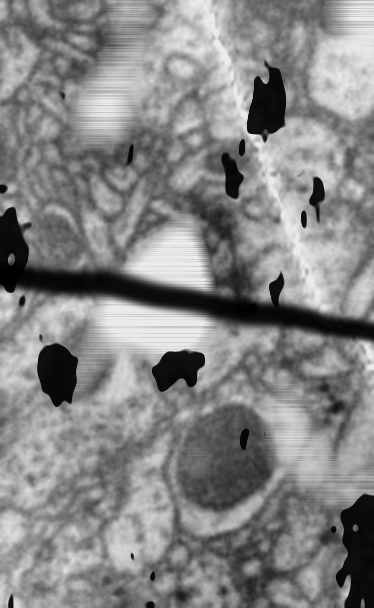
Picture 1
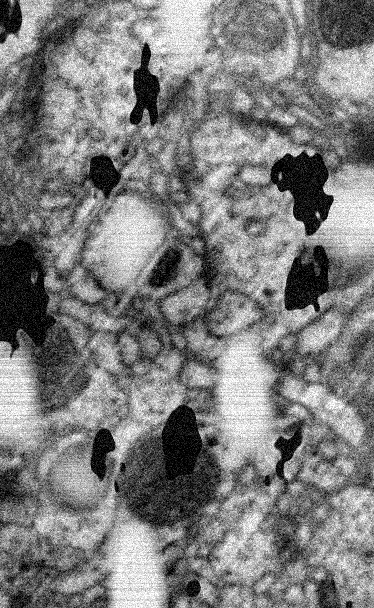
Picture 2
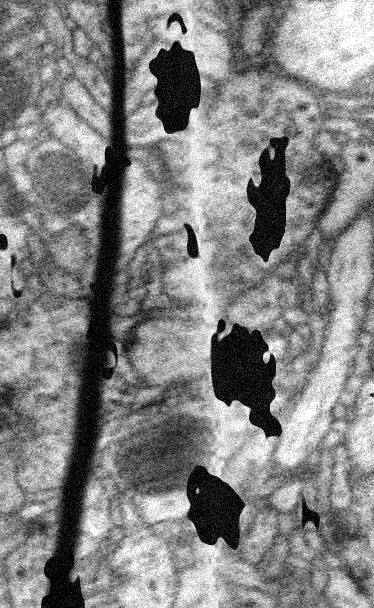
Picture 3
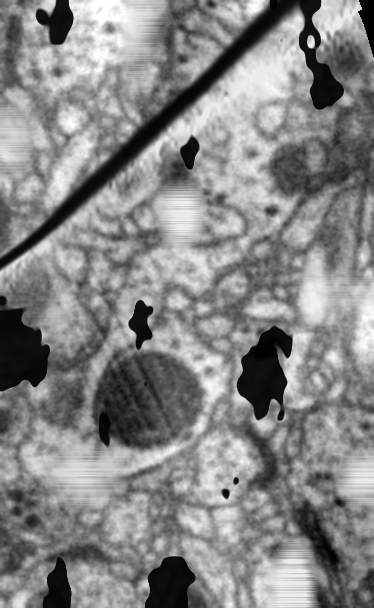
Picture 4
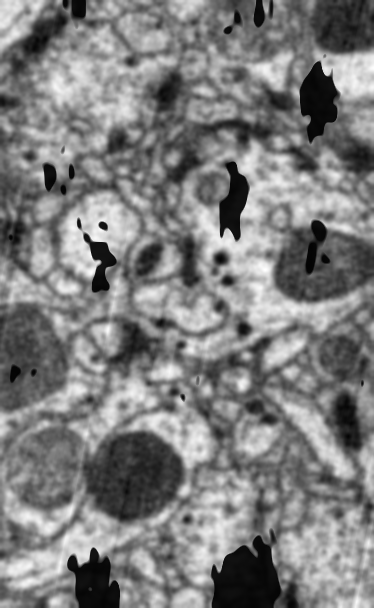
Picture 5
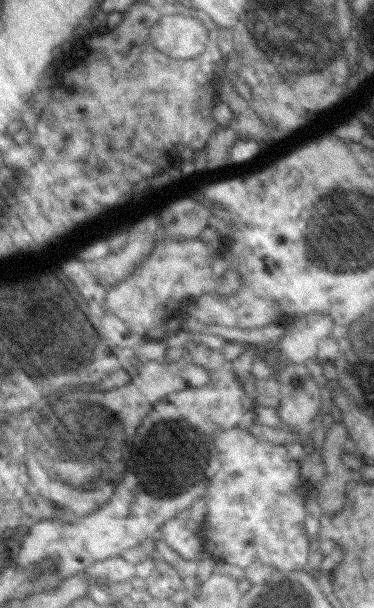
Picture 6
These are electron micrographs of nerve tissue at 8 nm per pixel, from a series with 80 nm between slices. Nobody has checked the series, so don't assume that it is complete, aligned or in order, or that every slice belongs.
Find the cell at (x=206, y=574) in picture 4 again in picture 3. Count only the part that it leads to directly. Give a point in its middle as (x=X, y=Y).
(x=258, y=607)

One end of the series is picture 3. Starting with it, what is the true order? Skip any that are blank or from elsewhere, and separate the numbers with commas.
3, 1, 4, 2, 5, 6

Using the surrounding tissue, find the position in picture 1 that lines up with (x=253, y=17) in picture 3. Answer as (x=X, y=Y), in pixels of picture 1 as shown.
(x=281, y=59)

